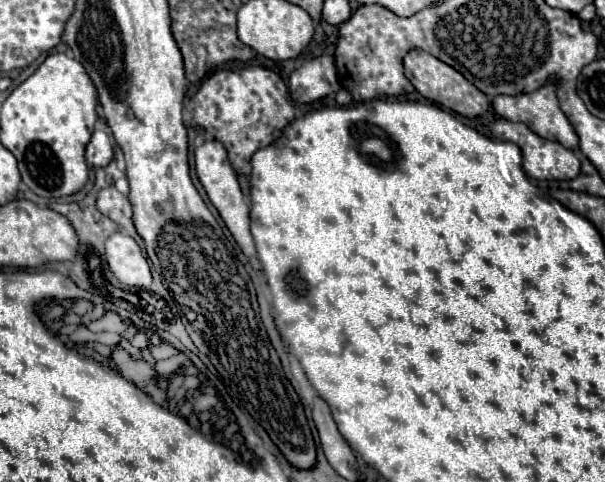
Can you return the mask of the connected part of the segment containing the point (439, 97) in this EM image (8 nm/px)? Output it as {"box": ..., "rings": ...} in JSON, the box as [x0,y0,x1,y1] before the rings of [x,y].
{"box":[403,49,489,117],"rings":[[[421,49],[409,51],[403,59],[403,65],[405,65],[407,79],[429,101],[433,101],[441,107],[447,107],[447,109],[451,109],[451,111],[455,111],[463,117],[479,117],[489,109],[489,99],[487,99],[485,93],[481,93],[473,83],[469,83],[459,71],[455,71],[447,63],[439,61],[437,57],[429,55],[427,51],[421,51]]]}

